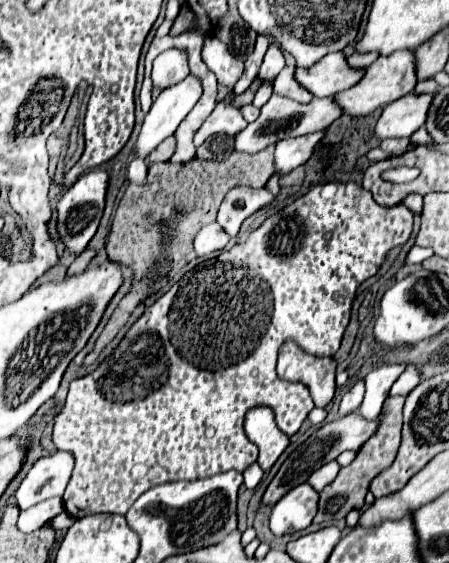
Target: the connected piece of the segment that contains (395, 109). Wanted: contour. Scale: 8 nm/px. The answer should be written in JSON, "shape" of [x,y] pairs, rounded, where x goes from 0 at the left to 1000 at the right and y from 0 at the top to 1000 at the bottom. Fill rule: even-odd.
{"shape":[[[906,167],[866,188],[853,192],[840,220],[835,220],[835,245],[889,245],[889,242],[915,242],[929,227],[947,220],[947,206],[955,195],[964,167],[947,171],[920,171]]]}

